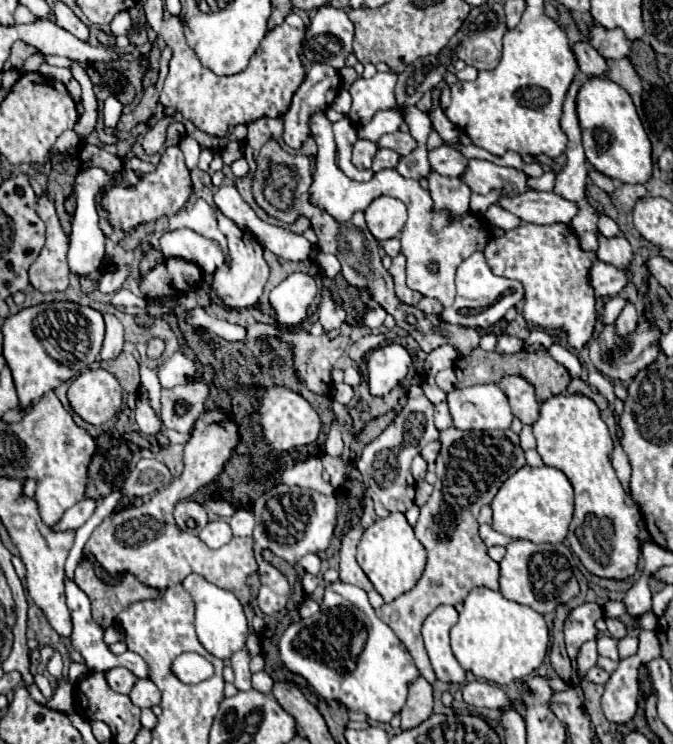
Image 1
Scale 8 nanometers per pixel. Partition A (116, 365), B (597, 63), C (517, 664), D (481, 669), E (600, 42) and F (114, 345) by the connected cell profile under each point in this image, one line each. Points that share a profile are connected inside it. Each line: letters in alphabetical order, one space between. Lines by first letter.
A
B
C D
E
F

